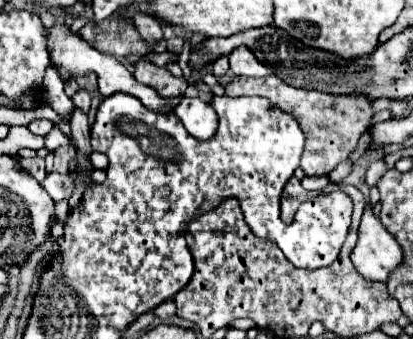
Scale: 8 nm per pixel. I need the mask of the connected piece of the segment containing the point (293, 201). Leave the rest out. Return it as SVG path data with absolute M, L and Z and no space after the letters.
M291 177L287 181L281 196L280 217L284 223L291 224L295 211L299 209L299 205L307 199L313 199L315 195L319 195L321 191L307 191L301 187L297 177Z

